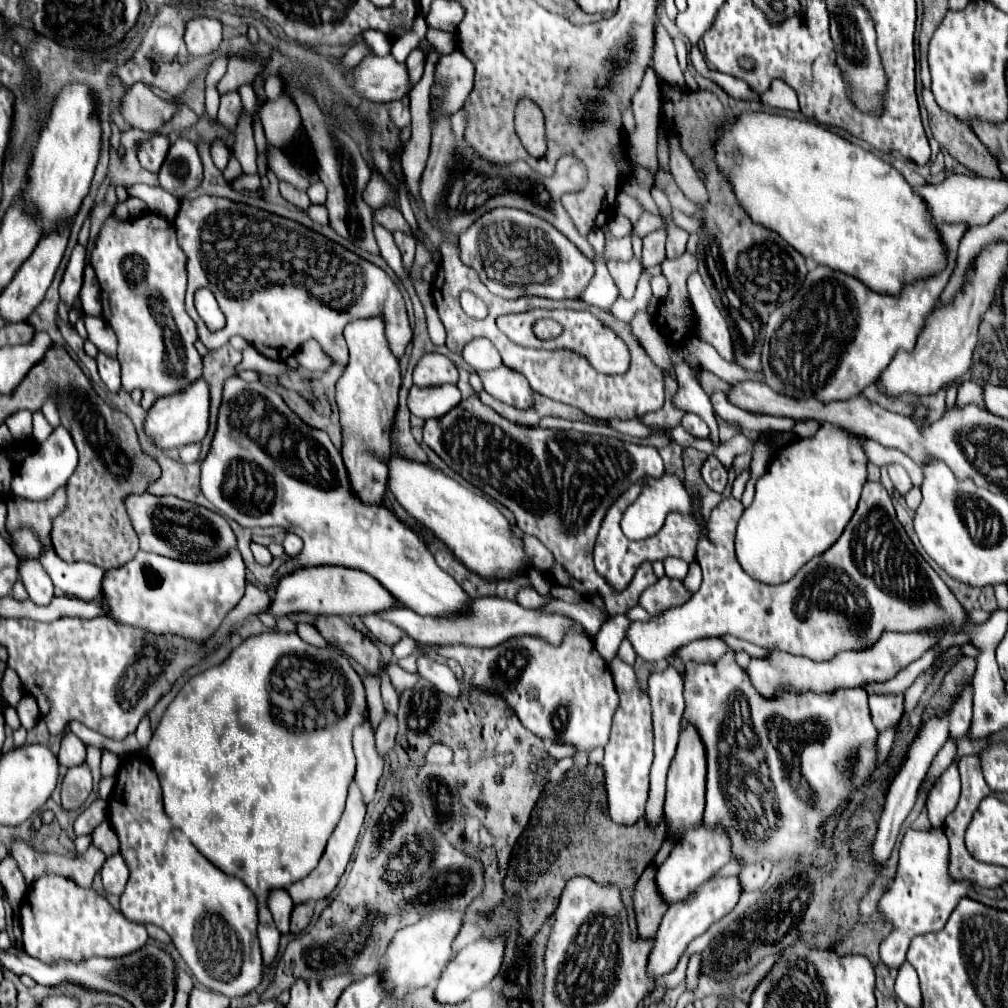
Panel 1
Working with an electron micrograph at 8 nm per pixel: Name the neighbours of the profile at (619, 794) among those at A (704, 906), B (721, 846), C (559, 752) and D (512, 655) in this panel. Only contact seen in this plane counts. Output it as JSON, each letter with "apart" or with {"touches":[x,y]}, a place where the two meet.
{"A":"apart","B":"apart","C":"apart","D":{"touches":[618,702]}}

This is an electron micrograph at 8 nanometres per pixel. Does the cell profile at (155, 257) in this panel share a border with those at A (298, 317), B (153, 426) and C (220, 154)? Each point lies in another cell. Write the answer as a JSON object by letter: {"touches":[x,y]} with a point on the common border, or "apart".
{"A":{"touches":[186,281]},"B":{"touches":[180,389]},"C":"apart"}

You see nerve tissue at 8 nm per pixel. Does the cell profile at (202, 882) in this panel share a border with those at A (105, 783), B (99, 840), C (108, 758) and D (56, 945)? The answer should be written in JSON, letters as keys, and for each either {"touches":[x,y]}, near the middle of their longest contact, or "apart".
{"A":{"touches":[113,788]},"B":{"touches":[115,833]},"C":{"touches":[118,766]},"D":{"touches":[129,919]}}

